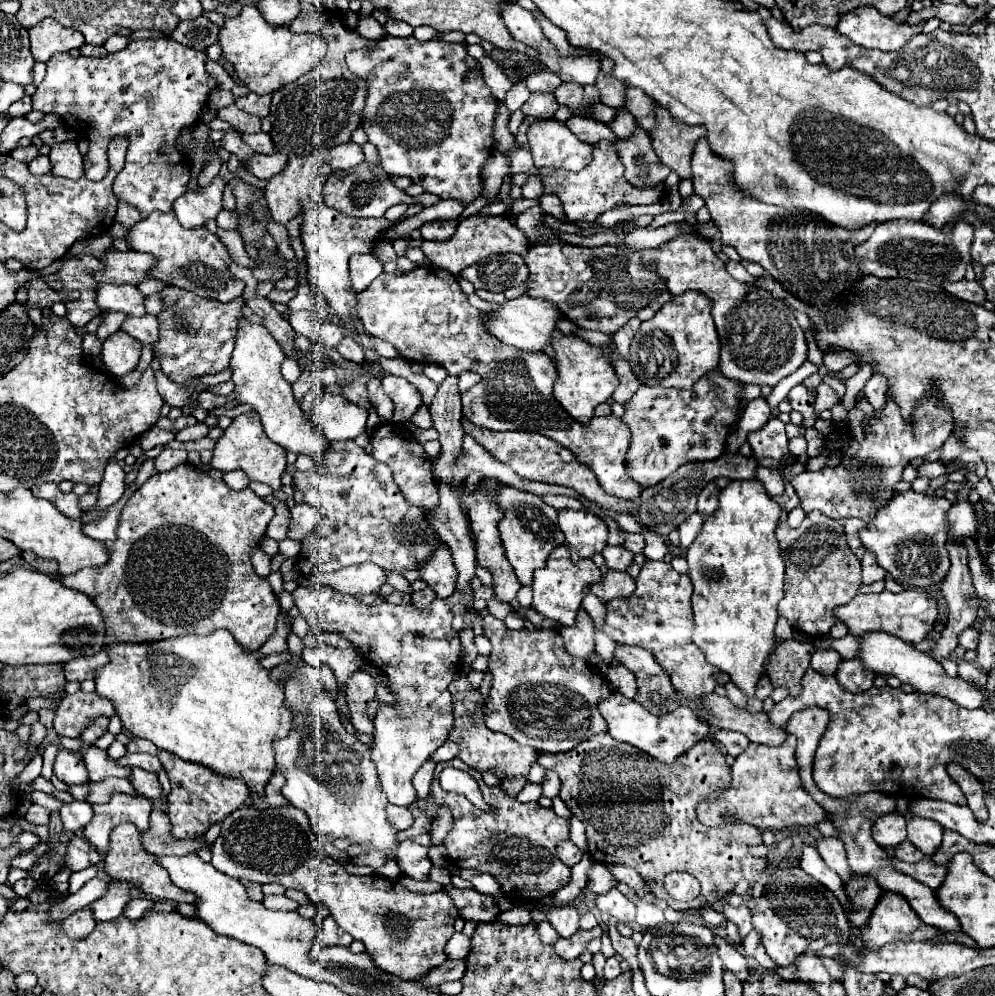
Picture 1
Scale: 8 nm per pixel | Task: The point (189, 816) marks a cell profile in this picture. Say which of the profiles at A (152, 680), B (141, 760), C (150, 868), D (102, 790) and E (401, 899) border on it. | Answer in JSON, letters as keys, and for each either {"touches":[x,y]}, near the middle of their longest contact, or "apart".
{"A":{"touches":[208,766]},"B":{"touches":[159,760]},"C":"apart","D":"apart","E":{"touches":[233,811]}}

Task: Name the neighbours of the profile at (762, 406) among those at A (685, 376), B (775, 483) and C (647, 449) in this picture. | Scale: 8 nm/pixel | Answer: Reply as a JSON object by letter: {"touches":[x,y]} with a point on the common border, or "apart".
{"A":"apart","B":"apart","C":{"touches":[742,411]}}

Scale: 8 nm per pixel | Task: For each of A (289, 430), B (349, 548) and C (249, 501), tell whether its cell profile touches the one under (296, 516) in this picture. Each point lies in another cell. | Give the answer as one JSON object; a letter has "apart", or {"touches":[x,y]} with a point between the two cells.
{"A":"apart","B":{"touches":[316,514]},"C":"apart"}

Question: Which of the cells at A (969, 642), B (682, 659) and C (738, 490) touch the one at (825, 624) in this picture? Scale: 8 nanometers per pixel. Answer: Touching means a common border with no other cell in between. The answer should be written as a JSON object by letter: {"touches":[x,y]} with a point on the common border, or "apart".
{"A":"apart","B":"apart","C":{"touches":[784,567]}}

